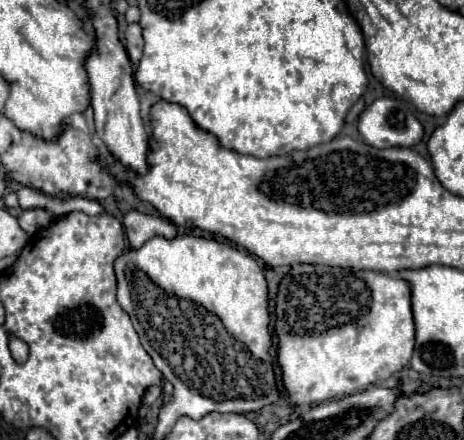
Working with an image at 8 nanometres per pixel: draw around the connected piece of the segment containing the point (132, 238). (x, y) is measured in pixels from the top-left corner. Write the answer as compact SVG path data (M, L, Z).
M131 211L123 217L123 227L129 239L129 245L133 249L139 249L143 243L147 243L153 237L165 237L165 239L173 239L177 235L177 229L171 221L163 219L163 217L155 217L155 215L145 215L145 213L137 213Z

